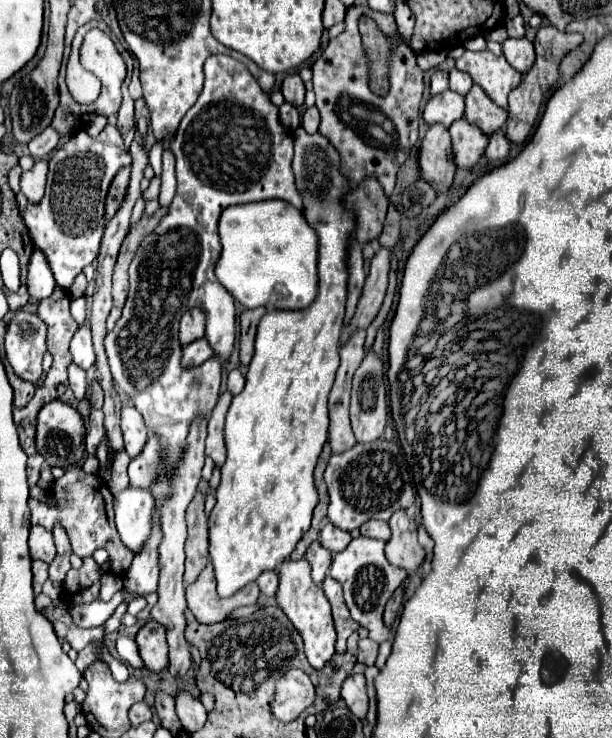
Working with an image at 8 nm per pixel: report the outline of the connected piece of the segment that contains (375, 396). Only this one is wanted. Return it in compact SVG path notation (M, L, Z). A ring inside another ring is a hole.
M372 351L364 357L362 365L354 373L352 403L350 403L350 421L358 443L378 441L384 433L388 421L388 389L386 389L386 365L382 357L376 357Z

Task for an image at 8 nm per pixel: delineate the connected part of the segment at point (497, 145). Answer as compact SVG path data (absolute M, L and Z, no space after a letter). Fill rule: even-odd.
M498 129L494 135L490 135L490 143L486 147L486 157L492 161L506 161L510 151L510 141L506 139L504 129Z

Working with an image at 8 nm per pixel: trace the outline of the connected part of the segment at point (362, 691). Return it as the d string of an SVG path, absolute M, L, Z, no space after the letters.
M360 673L348 675L342 683L342 699L348 709L358 717L364 719L368 711L368 697L366 697L366 679Z

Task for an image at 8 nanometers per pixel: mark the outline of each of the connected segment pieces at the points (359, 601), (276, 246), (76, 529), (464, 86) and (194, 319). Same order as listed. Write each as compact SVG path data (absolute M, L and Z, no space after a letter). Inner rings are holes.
M370 537L352 539L344 551L334 555L330 565L330 575L342 585L344 601L350 609L352 619L370 631L370 639L376 643L390 639L392 631L390 627L382 625L382 613L384 613L386 601L404 581L406 571L388 563L388 559L384 557L384 541L370 539Z
M272 199L258 201L238 207L228 207L220 217L220 239L222 239L222 255L216 265L218 281L234 295L234 299L246 309L266 307L266 309L304 309L316 299L318 289L318 235L302 217L302 211Z
M80 465L78 467L70 467L66 469L66 475L56 479L52 485L52 497L56 497L58 501L58 509L50 509L46 503L40 503L36 499L28 499L30 511L32 511L32 525L42 525L48 531L52 529L54 521L60 521L64 525L64 529L68 531L70 543L72 543L72 551L78 557L88 557L92 555L96 549L106 549L108 551L108 563L110 563L110 573L112 575L124 575L130 567L130 561L134 557L134 553L128 551L126 545L122 545L122 539L118 537L116 525L112 521L114 511L112 511L112 493L110 489L104 485L104 481L98 475L88 475Z
M458 69L450 71L450 89L452 91L456 91L460 95L466 95L470 87L472 87L472 79L468 77L468 73L458 71Z
M200 307L190 309L180 323L180 343L188 345L206 333L206 313Z

